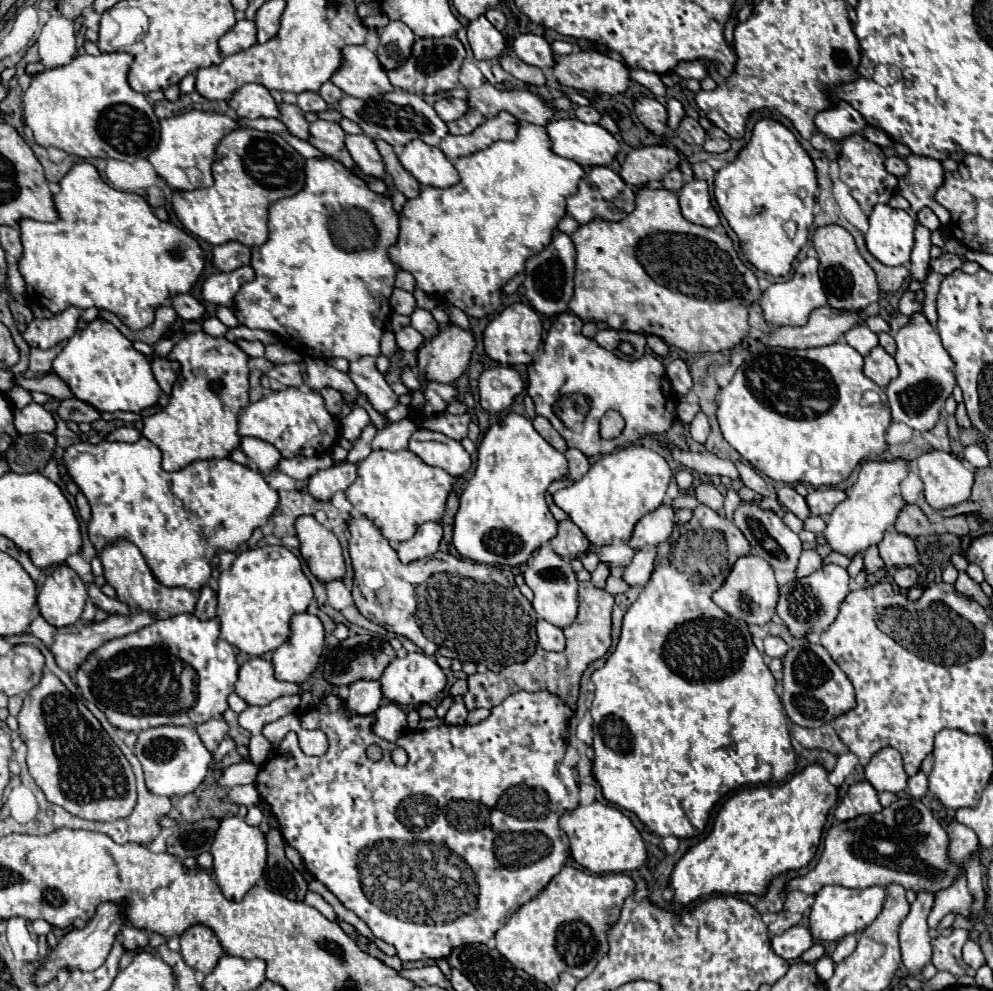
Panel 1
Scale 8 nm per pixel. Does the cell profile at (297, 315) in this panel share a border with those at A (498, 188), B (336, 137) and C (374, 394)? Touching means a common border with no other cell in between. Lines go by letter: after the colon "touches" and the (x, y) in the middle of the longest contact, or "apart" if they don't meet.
A: touches (395, 244)
B: touches (338, 160)
C: touches (362, 358)

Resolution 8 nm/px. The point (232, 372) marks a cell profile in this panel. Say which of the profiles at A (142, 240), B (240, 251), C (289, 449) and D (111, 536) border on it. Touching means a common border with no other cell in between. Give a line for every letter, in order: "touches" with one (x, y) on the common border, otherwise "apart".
A: apart
B: apart
C: touches (237, 420)
D: touches (182, 467)

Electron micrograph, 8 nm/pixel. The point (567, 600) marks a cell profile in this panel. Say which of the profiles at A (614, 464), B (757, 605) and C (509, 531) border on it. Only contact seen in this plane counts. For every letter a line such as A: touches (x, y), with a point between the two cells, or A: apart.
A: apart
B: apart
C: touches (535, 552)

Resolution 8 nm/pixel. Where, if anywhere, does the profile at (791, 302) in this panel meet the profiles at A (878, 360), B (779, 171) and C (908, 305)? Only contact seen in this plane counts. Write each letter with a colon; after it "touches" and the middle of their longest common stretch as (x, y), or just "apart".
A: apart
B: touches (790, 273)
C: apart

